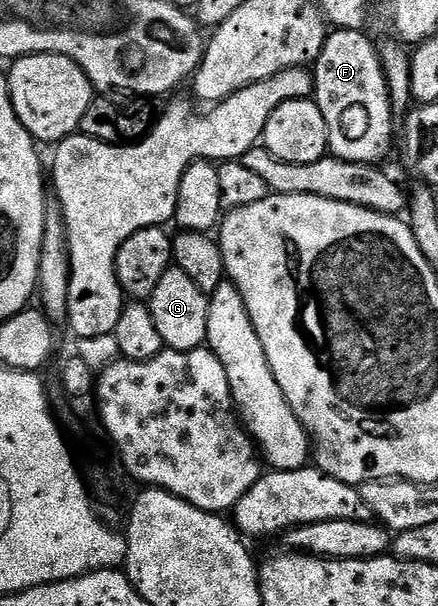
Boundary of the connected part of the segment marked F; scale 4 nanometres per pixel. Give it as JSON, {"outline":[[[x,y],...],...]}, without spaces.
{"outline":[[[332,29],[313,63],[315,92],[313,101],[325,116],[327,148],[334,157],[373,166],[391,150],[391,133],[396,133],[391,93],[383,71],[380,47],[366,38],[363,30]]]}

